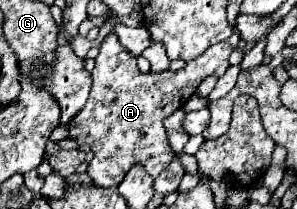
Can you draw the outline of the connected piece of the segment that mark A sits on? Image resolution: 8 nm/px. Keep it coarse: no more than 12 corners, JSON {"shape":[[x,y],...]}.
{"shape":[[115,33],[67,137],[115,187],[131,165],[173,159],[163,119],[229,67],[239,33],[179,71],[141,73]]}

